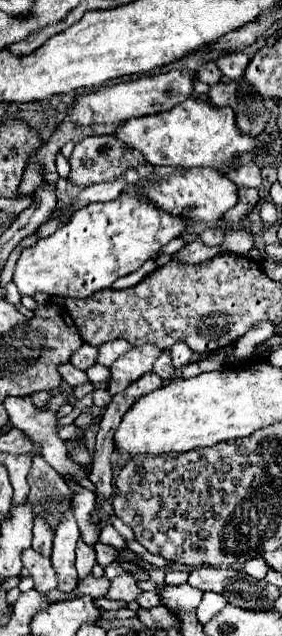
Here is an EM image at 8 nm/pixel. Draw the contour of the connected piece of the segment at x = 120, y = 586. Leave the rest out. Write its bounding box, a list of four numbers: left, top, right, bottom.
[106,573,142,601]

